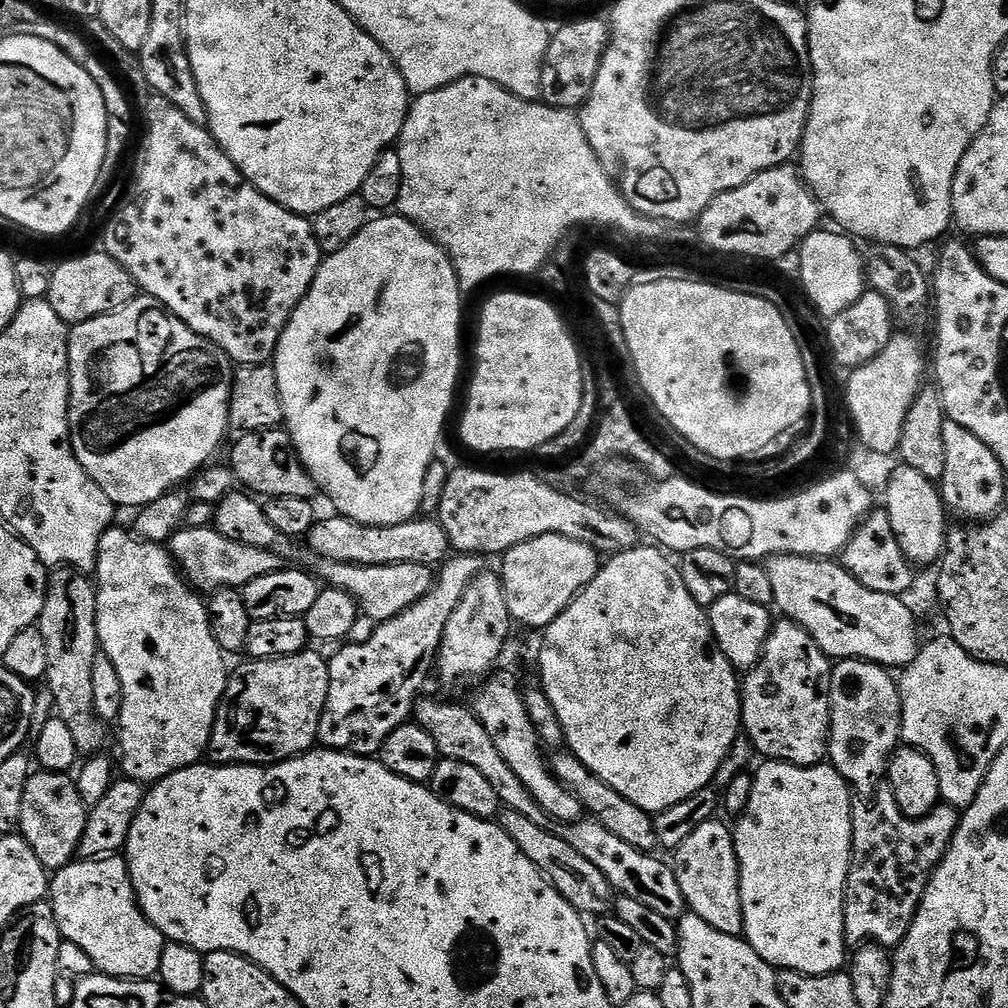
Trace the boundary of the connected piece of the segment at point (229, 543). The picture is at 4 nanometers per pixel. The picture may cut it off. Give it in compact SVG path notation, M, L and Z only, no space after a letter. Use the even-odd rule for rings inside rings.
M212 526L180 528L172 536L170 551L185 581L201 594L218 592L221 588L240 590L244 585L254 582L254 578L274 574L282 568L282 558L277 552L258 550L258 546L246 546L241 540L231 540Z

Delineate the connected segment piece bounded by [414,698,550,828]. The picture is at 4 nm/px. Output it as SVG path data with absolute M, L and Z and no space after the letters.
M421 698L416 701L414 720L426 730L426 734L430 734L430 738L434 738L441 757L467 762L468 765L474 766L474 770L482 773L490 781L490 786L494 786L501 805L505 809L525 815L541 828L549 827L548 815L542 810L542 806L538 806L538 802L534 802L534 798L530 798L530 790L522 786L518 774L514 774L514 770L506 766L506 758L498 754L498 749L495 748L490 734L486 734L486 726L482 726L482 722L471 707L464 705L463 708L460 704L443 704L440 700Z

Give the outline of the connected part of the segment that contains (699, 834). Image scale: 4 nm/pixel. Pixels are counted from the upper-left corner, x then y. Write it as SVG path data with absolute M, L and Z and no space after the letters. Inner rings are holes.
M713 818L702 822L682 846L674 849L674 867L678 886L682 886L682 898L687 911L698 914L702 922L722 930L722 934L743 937L744 915L742 914L742 894L740 893L740 867L734 832L720 821Z

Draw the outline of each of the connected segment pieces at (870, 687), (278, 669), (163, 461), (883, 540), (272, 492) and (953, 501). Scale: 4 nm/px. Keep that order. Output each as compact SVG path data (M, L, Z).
M841 660L832 670L830 706L832 707L832 727L828 734L827 759L830 761L832 767L838 770L838 774L842 774L842 778L848 783L849 789L855 790L860 794L871 794L878 785L885 783L888 775L888 762L891 760L893 752L896 751L898 745L901 743L900 723L902 722L902 706L900 705L900 685L897 677L889 669L883 668L880 664L871 664L869 660Z
M312 651L273 660L249 659L229 675L208 743L206 756L211 763L267 766L293 760L317 747L330 674L328 660Z
M137 295L135 300L119 308L117 312L71 325L68 333L68 373L70 374L68 425L72 435L72 448L76 451L78 462L82 462L82 470L86 470L86 474L90 474L94 482L98 482L102 494L106 494L106 498L110 498L110 502L115 504L117 509L142 509L155 499L162 498L163 495L177 489L182 480L189 481L213 459L211 456L219 450L224 435L230 432L228 414L234 375L232 359L221 348L210 343L206 337L194 334L190 326L186 326L167 308L157 304L153 296Z
M873 510L860 521L850 542L846 542L843 552L839 553L838 560L863 588L878 590L878 594L903 597L916 580L917 569L908 560L908 556L902 554L902 546L898 546L898 538L884 510Z
M268 428L264 432L243 433L239 439L240 441L232 448L230 467L237 481L249 493L260 498L289 496L311 501L317 499L318 489L314 478L301 462L300 455L296 453L296 448L292 445L292 439L288 437L287 431L280 428Z
M945 419L942 430L942 446L946 446L946 464L942 470L942 478L938 481L940 497L944 499L944 507L953 517L965 516L968 522L983 522L989 516L996 515L1005 507L1004 476L1006 470L994 458L990 446L982 442L975 434L970 434L966 426L958 426L953 420Z

